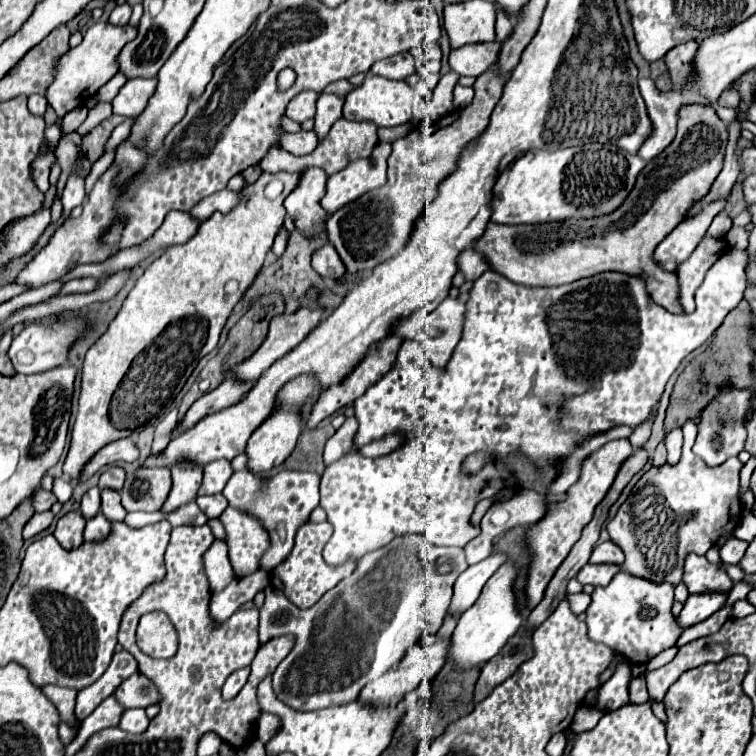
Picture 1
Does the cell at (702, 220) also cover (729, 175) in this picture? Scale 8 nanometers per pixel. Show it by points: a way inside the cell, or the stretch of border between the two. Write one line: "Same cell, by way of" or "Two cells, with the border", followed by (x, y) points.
Two cells, with the border (683, 221), (689, 220), (691, 217), (696, 216), (696, 214), (698, 214), (698, 212), (701, 212), (708, 204), (711, 204), (715, 201), (727, 199)

